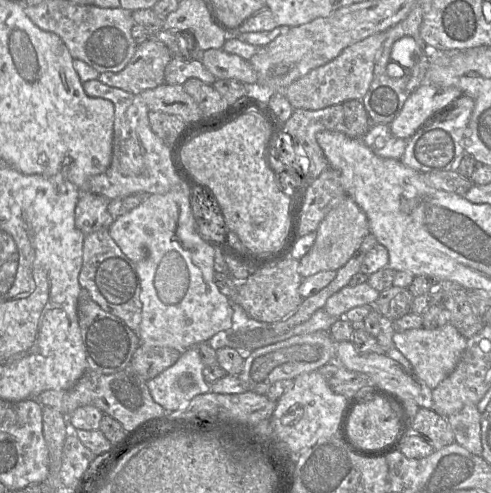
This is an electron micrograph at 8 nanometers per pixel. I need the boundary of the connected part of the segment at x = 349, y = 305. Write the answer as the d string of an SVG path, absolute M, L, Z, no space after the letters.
M367 282L346 286L328 298L324 310L333 317L344 318L345 313L354 307L374 305L379 294Z

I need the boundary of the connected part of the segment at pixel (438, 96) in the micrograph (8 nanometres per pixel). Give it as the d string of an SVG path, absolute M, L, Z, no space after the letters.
M421 84L406 99L402 110L389 124L394 137L409 140L436 111L453 106L453 102L462 95L456 87L439 88Z

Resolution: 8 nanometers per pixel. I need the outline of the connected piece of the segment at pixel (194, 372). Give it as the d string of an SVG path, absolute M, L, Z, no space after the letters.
M195 348L187 349L172 366L146 382L153 400L161 405L165 412L172 412L186 407L195 396L210 392L211 384L207 383L203 376L204 367L199 352Z

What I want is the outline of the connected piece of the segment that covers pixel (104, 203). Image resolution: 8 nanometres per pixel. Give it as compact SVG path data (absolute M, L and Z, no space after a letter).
M81 192L75 207L75 225L84 234L89 234L100 228L109 229L114 221L108 212L109 199L92 192Z

